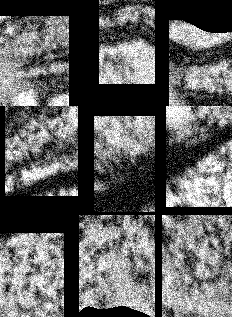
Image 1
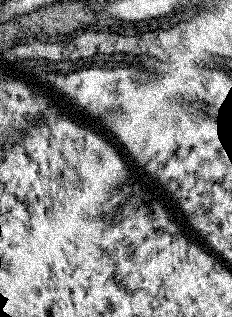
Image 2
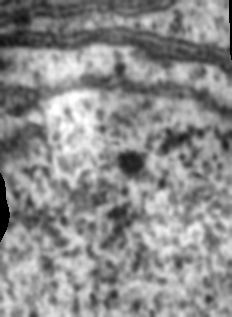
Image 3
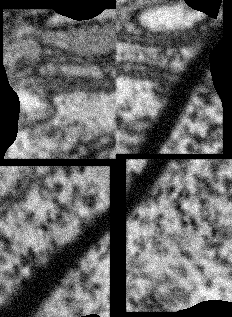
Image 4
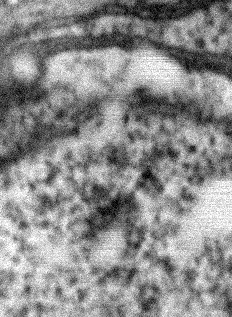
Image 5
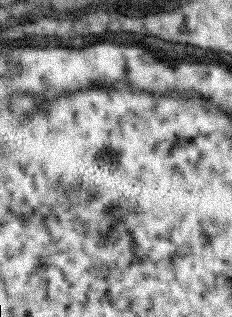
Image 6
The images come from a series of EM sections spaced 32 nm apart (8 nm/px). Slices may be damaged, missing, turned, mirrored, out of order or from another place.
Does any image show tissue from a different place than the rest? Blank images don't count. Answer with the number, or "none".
none

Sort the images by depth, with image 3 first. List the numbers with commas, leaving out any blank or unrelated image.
3, 6, 2, 4, 5, 1

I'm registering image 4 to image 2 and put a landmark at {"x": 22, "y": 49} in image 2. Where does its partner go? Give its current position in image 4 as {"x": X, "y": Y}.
{"x": 52, "y": 65}

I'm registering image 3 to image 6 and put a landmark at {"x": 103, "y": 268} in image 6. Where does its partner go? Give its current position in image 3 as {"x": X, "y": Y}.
{"x": 110, "y": 270}

